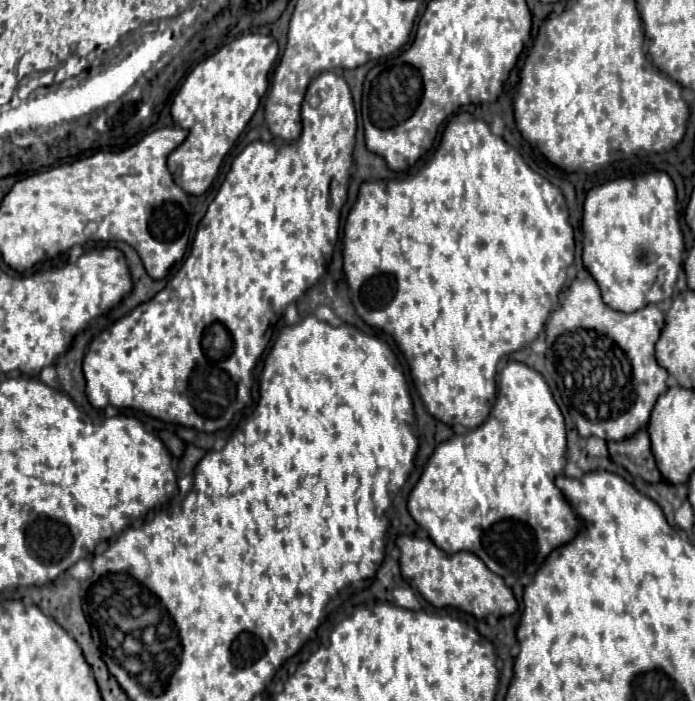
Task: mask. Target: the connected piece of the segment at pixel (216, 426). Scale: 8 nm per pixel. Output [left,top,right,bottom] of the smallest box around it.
[83,72,357,432]

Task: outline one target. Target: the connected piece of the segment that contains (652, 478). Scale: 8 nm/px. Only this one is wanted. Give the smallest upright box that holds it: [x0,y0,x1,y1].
[609,430,661,484]

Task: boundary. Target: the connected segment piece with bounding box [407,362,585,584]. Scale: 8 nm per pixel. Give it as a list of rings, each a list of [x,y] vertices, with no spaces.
[[[509,362],[499,374],[497,396],[489,418],[479,428],[469,434],[453,436],[435,448],[419,482],[409,494],[407,508],[413,520],[425,528],[431,540],[447,554],[463,550],[473,552],[497,576],[513,576],[529,584],[547,556],[555,548],[569,544],[585,526],[563,492],[555,486],[555,478],[565,472],[567,430],[563,414],[543,376],[527,364]]]

